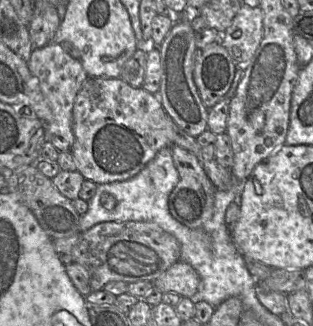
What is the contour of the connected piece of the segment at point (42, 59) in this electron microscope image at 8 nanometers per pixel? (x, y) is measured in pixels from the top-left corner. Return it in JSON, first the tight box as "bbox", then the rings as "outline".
{"bbox":[27,42,89,152],"outline":[[[50,42],[42,48],[33,49],[27,61],[30,72],[38,79],[40,89],[52,110],[52,120],[45,124],[45,140],[59,152],[72,149],[75,141],[73,123],[73,105],[77,93],[89,77],[79,59],[71,57],[59,43]]]}

